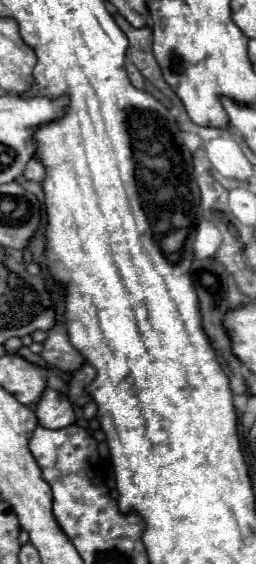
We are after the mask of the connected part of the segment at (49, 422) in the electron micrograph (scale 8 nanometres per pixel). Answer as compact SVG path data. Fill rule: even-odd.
M44 389L40 401L36 403L36 417L40 427L62 429L74 423L74 411L68 397L54 389Z

